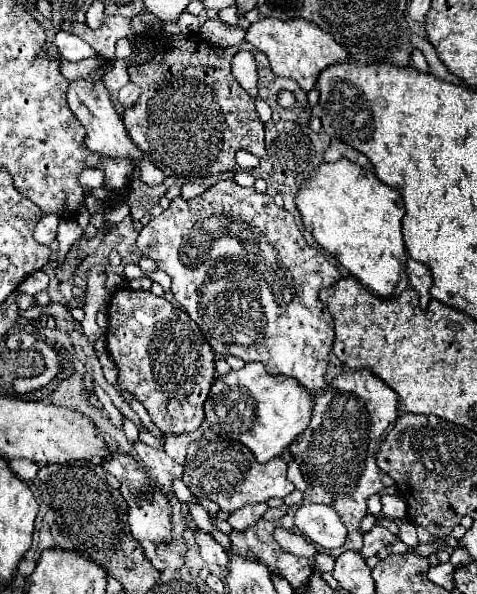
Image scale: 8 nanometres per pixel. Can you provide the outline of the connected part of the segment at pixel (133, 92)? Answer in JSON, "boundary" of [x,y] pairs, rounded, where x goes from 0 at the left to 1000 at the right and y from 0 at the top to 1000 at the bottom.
{"boundary":[[[268,140],[264,146],[256,146],[256,150],[247,153],[247,167],[252,167],[252,173],[256,173],[260,180],[281,177],[289,163],[294,163],[294,150],[289,150],[281,140]]]}

